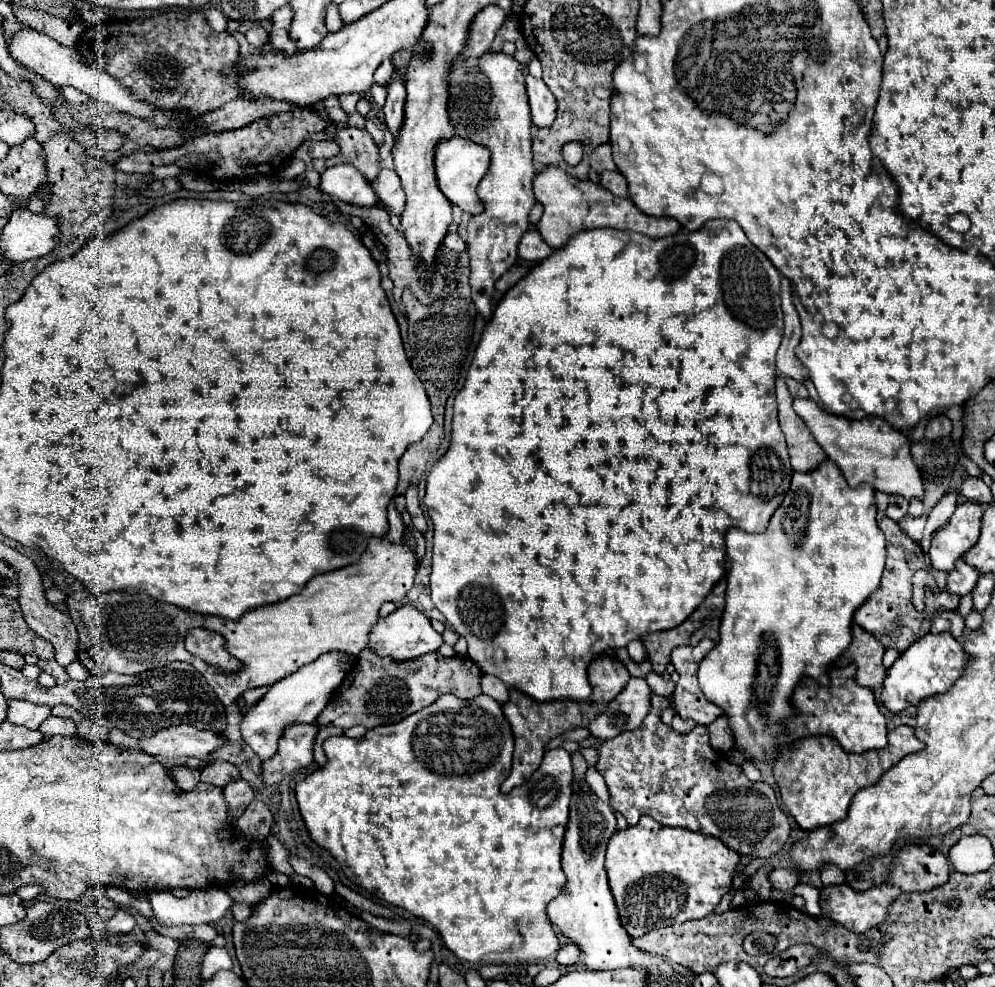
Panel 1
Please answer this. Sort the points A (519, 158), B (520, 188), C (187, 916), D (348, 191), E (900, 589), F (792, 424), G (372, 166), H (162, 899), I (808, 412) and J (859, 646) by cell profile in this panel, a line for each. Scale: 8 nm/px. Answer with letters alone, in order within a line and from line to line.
A B
C H
D
E
F
G
I
J

